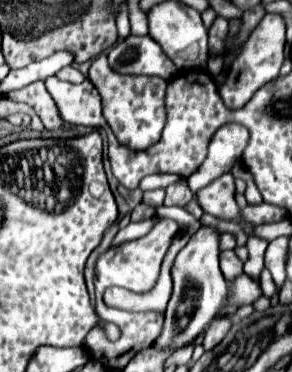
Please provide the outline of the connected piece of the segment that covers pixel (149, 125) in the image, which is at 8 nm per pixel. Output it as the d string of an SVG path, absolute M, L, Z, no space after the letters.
M107 54L97 56L89 68L89 80L103 100L103 116L117 140L131 150L145 150L161 137L166 122L164 97L168 82L157 76L121 76L109 68Z

